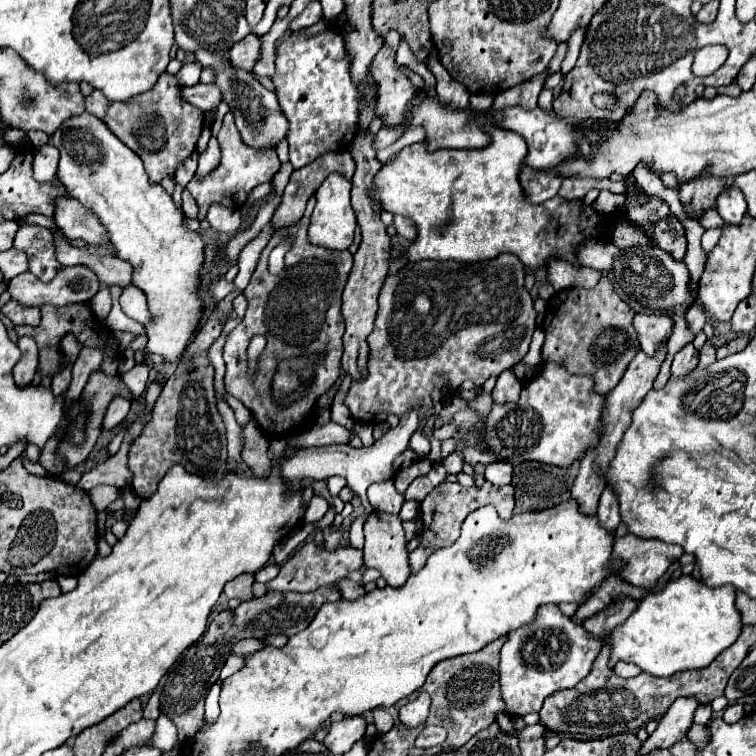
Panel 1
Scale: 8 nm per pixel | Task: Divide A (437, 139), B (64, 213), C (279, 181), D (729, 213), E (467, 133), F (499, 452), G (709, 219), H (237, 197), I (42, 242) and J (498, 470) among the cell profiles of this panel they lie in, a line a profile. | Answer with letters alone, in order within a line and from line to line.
A E
B
C
D
F
G
H
I
J

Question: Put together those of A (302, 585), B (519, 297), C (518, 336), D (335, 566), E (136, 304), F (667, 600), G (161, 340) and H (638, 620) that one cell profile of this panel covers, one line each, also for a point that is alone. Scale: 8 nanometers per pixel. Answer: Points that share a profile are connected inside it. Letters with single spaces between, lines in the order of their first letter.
A D
B C
E
F H
G

